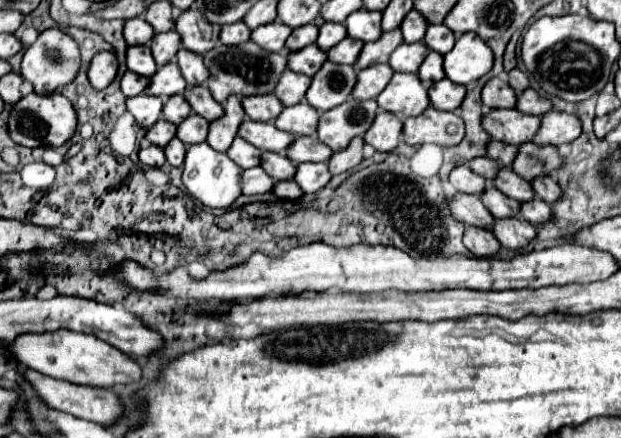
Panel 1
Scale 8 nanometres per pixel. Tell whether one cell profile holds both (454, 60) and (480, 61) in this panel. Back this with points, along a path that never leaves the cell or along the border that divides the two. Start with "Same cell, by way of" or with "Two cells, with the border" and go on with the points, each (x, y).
Same cell, by way of (467, 61)

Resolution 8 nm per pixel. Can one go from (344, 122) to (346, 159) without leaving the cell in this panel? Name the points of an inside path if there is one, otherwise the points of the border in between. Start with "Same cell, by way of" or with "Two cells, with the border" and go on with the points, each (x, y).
Two cells, with the border (333, 153), (341, 152), (342, 150), (344, 150), (344, 148), (347, 148), (348, 144), (350, 143), (350, 140), (353, 140), (356, 136), (363, 137)

